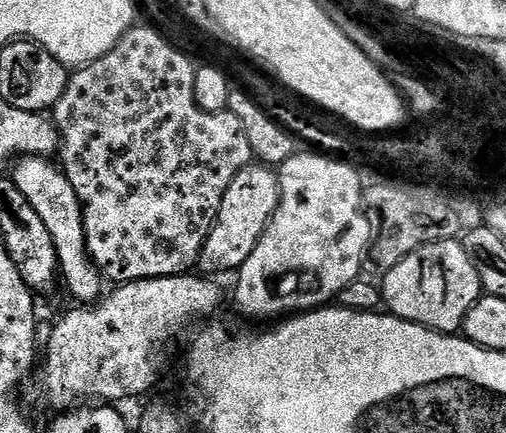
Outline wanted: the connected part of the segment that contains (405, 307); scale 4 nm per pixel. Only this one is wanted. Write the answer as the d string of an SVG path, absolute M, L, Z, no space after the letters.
M460 240L427 243L407 259L395 263L380 278L381 300L390 314L404 321L434 329L437 333L456 334L464 326L467 311L483 295L481 280Z

